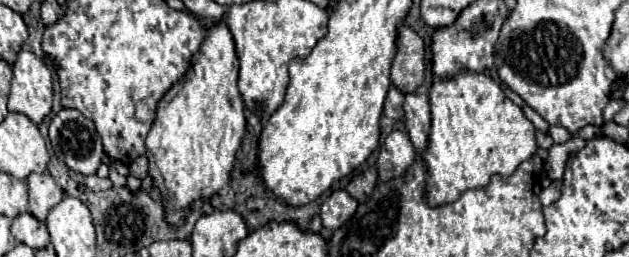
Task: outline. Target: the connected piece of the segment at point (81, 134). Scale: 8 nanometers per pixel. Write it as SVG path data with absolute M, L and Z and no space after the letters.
M62 108L50 122L50 144L58 160L62 160L72 172L76 174L96 174L98 166L102 164L104 146L102 138L94 128L94 122L82 116L78 110Z

